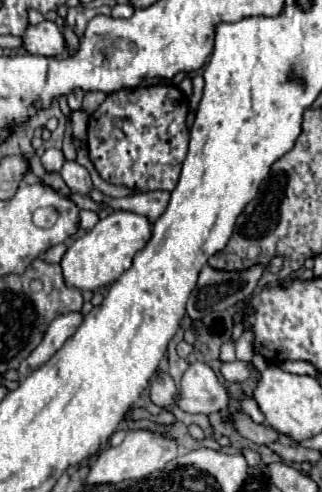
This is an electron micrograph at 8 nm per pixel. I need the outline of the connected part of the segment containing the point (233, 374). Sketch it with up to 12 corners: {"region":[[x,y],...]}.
{"region":[[243,361],[223,363],[221,375],[229,383],[251,377]]}

